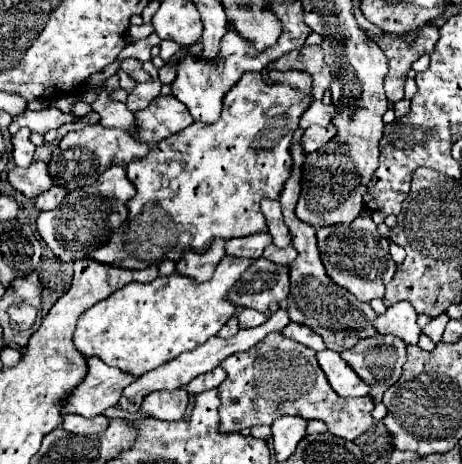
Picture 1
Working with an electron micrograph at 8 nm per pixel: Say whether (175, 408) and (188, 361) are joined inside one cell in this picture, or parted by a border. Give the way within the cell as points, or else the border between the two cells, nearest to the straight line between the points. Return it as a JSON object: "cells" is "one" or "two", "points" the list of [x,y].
{"cells":"two","points":[[138,413],[143,398],[145,398],[147,394],[159,390],[176,390],[177,388],[183,387]]}

